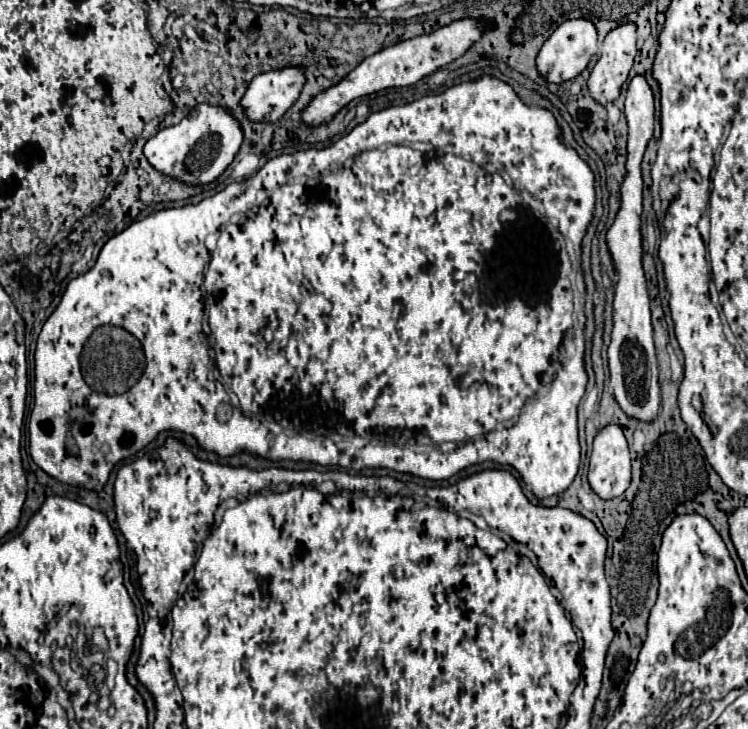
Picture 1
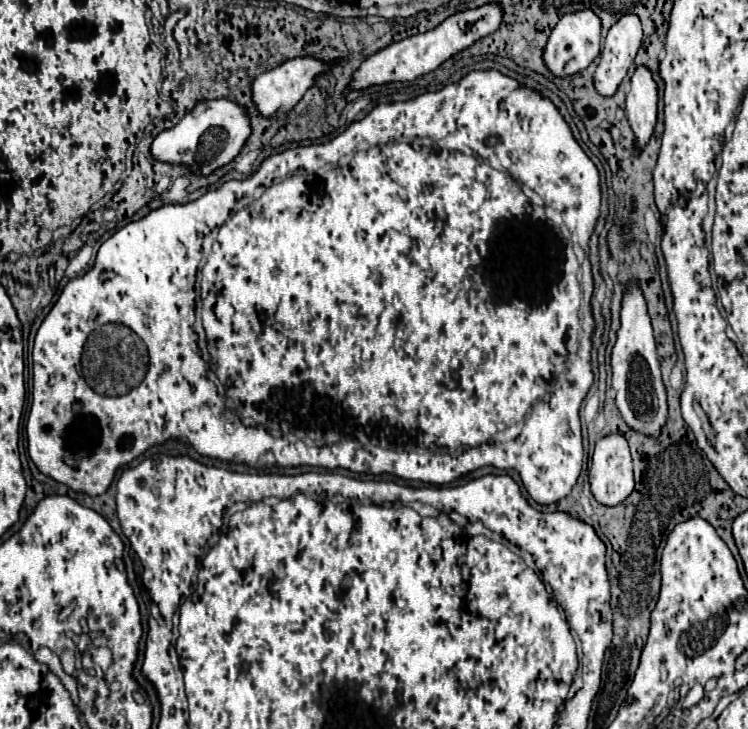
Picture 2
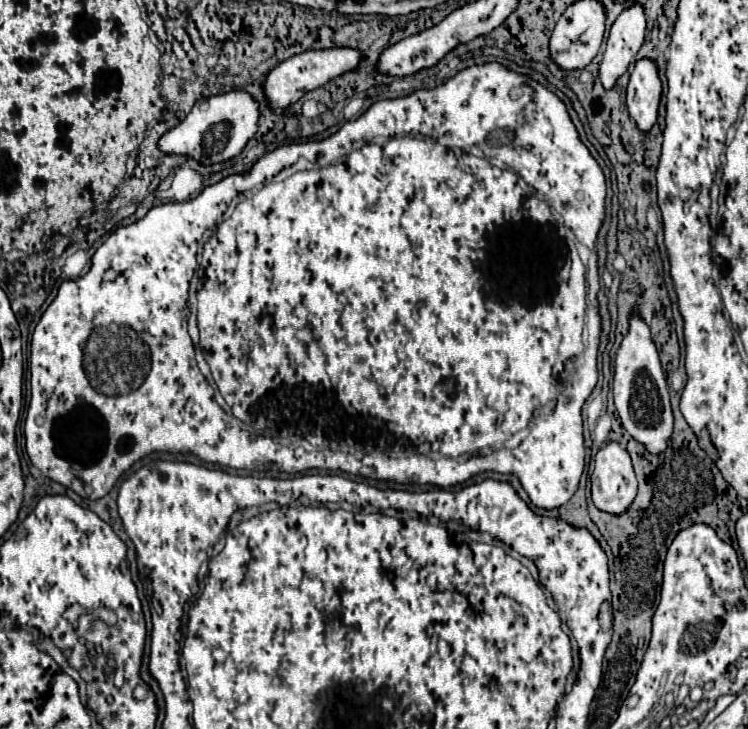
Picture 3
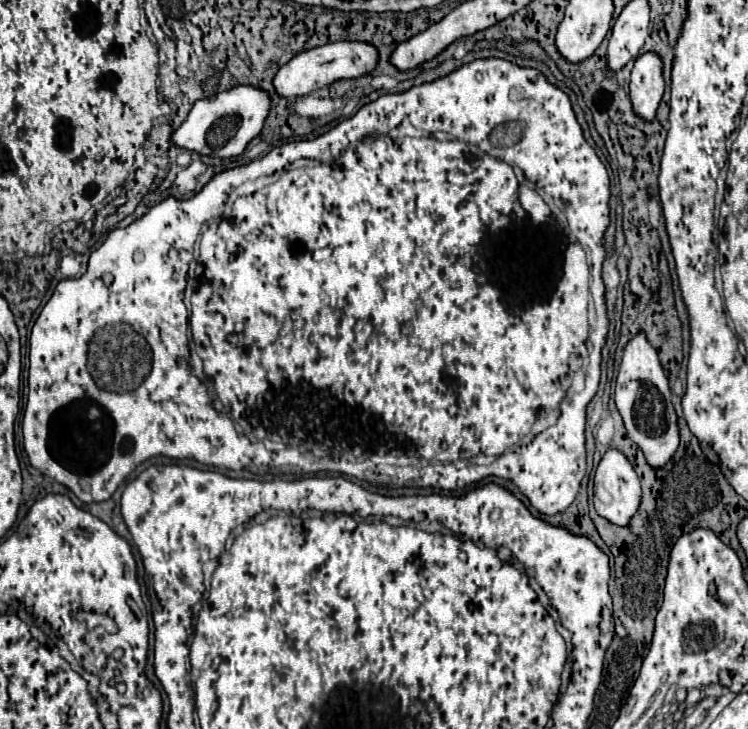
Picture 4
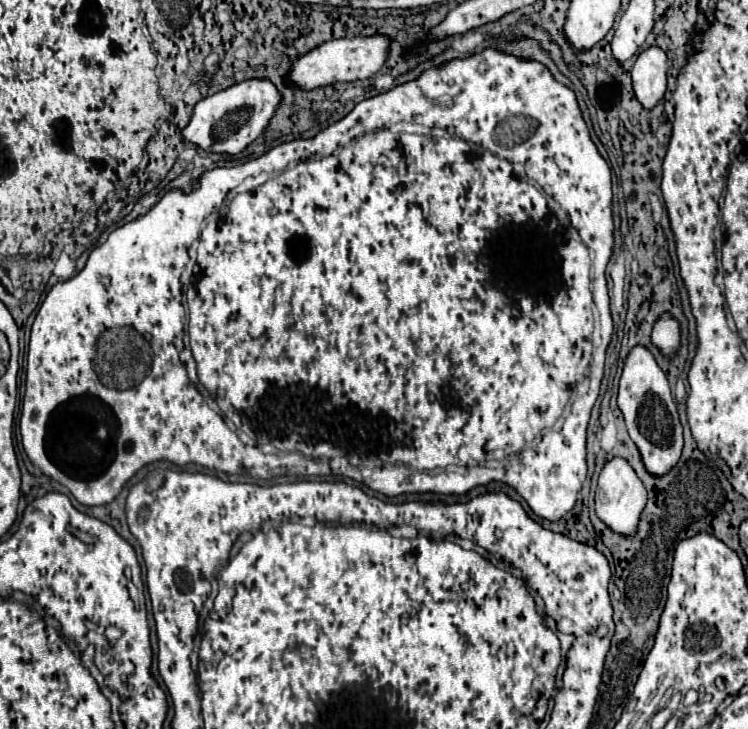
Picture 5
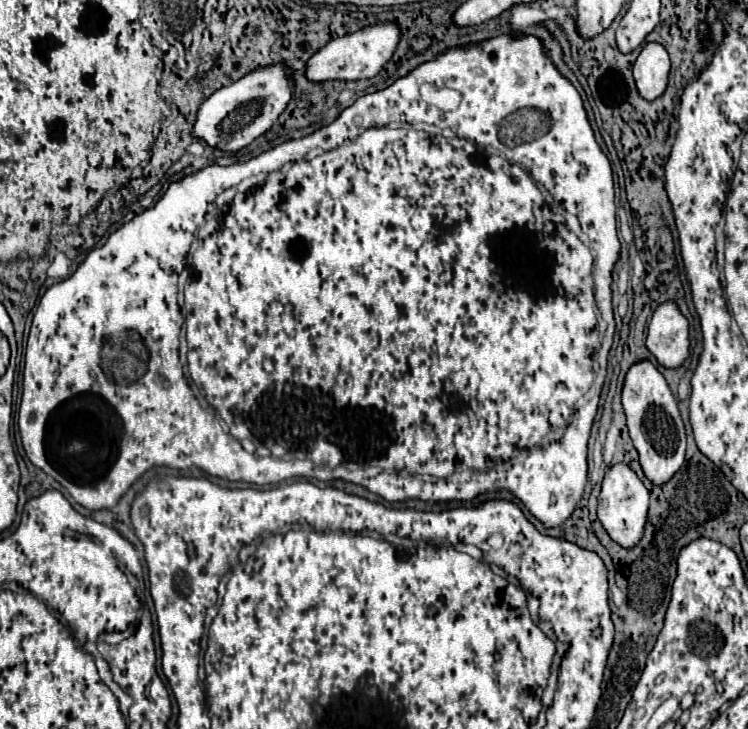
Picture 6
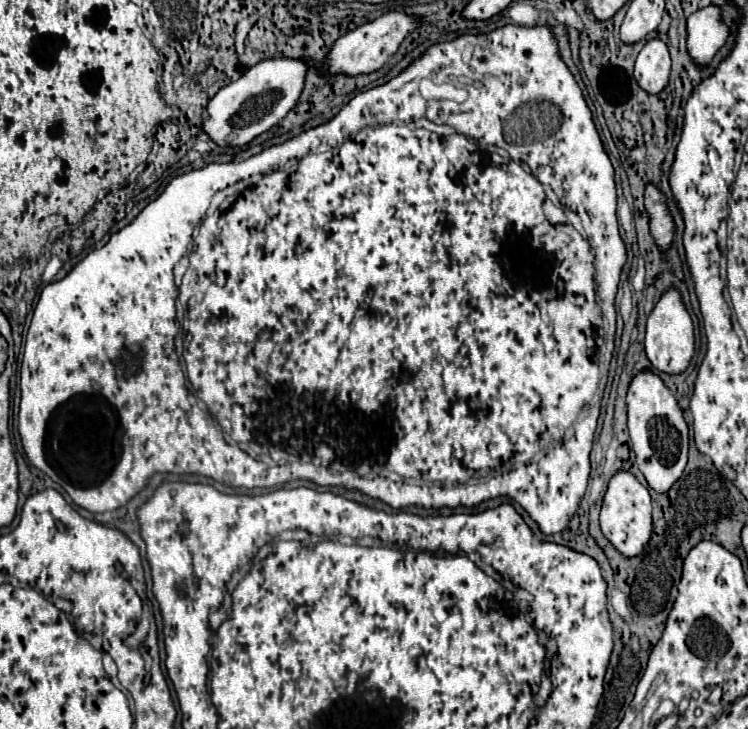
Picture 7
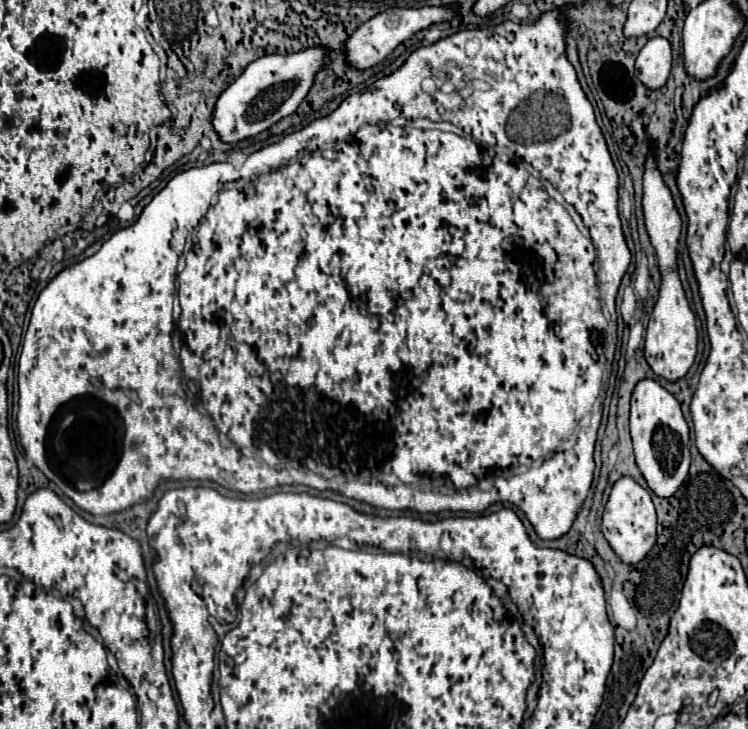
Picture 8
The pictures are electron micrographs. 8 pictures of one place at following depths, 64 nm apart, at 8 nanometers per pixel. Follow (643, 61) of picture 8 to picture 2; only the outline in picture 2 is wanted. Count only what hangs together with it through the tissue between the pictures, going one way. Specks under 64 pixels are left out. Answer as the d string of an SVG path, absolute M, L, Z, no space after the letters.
M636 68L630 80L630 92L626 94L626 114L634 132L634 146L638 152L648 144L656 126L658 90L648 68Z

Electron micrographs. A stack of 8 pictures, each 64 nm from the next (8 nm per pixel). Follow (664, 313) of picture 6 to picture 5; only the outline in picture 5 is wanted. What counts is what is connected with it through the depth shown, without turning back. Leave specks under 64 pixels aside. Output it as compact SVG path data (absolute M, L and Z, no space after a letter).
M664 314L658 318L652 332L652 342L660 348L664 356L676 354L680 346L680 328L678 328L678 322L670 314Z

